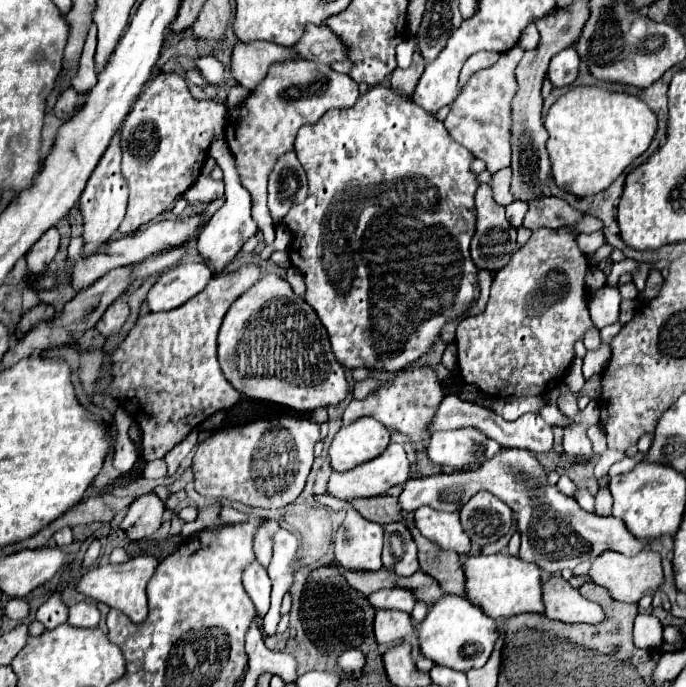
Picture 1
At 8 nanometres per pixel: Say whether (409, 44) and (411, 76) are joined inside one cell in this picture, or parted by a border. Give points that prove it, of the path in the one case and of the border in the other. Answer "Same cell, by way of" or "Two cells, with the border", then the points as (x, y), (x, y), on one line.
Two cells, with the border (397, 66), (401, 68), (408, 68), (412, 64), (412, 57), (414, 56), (415, 50), (417, 50)

